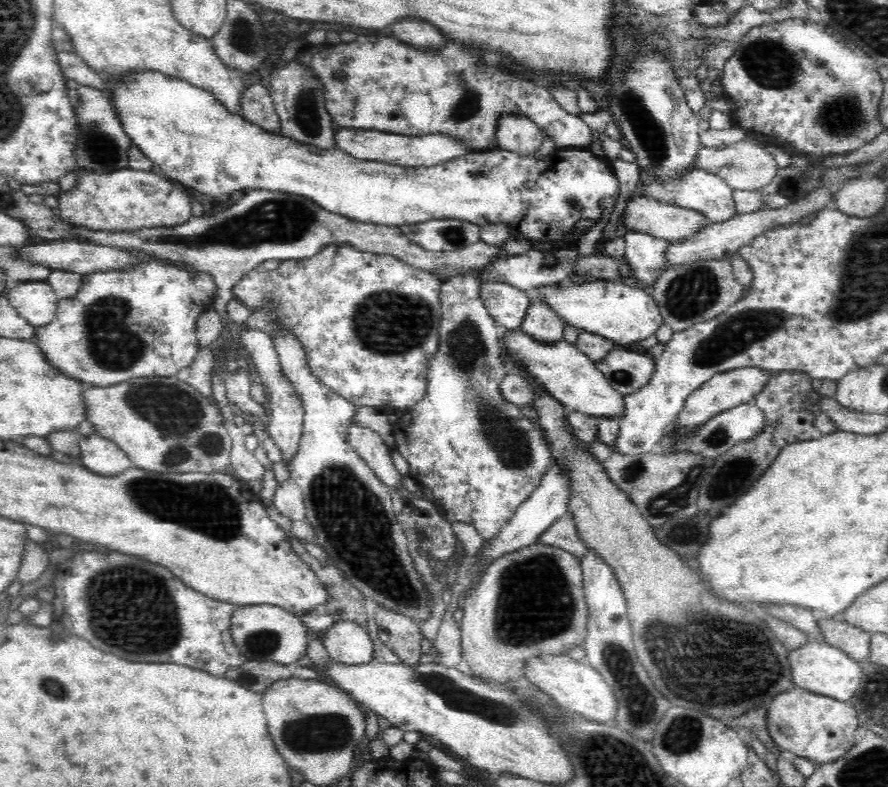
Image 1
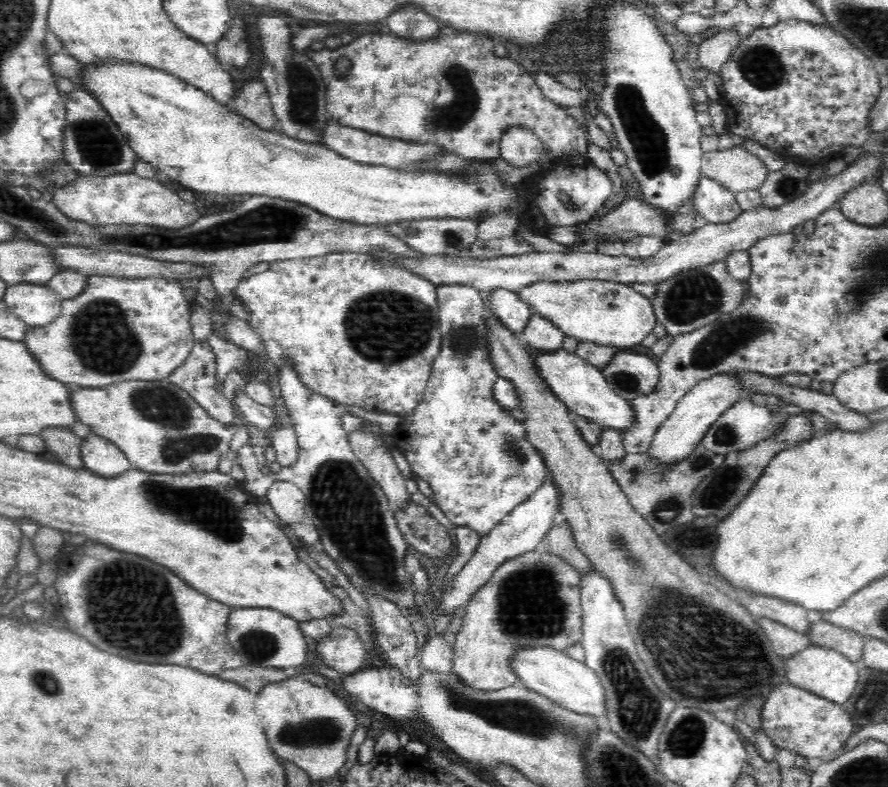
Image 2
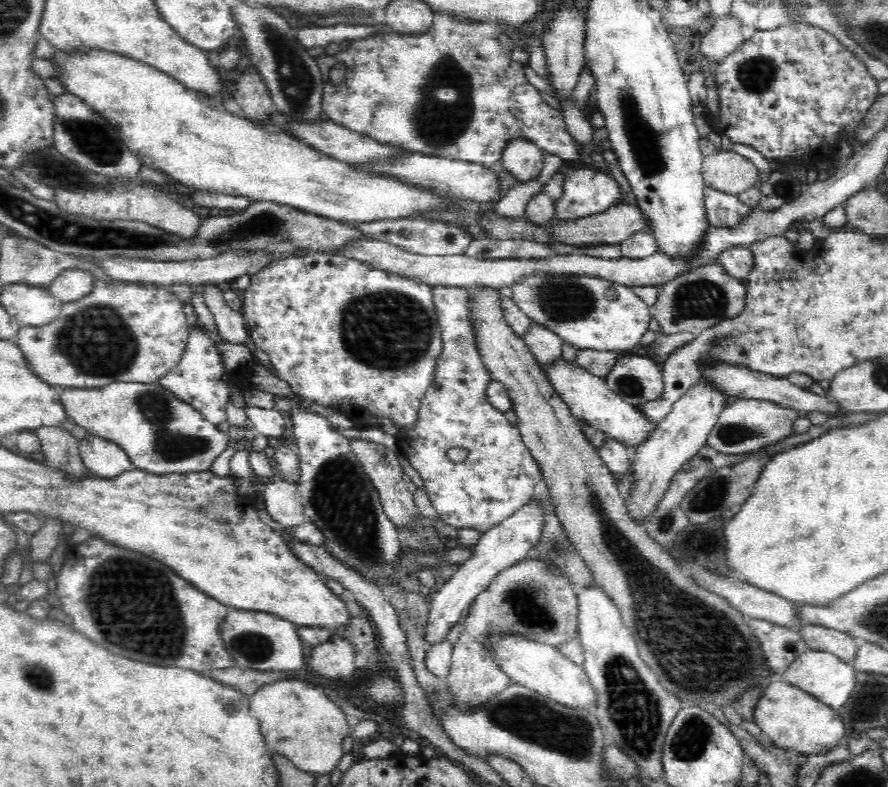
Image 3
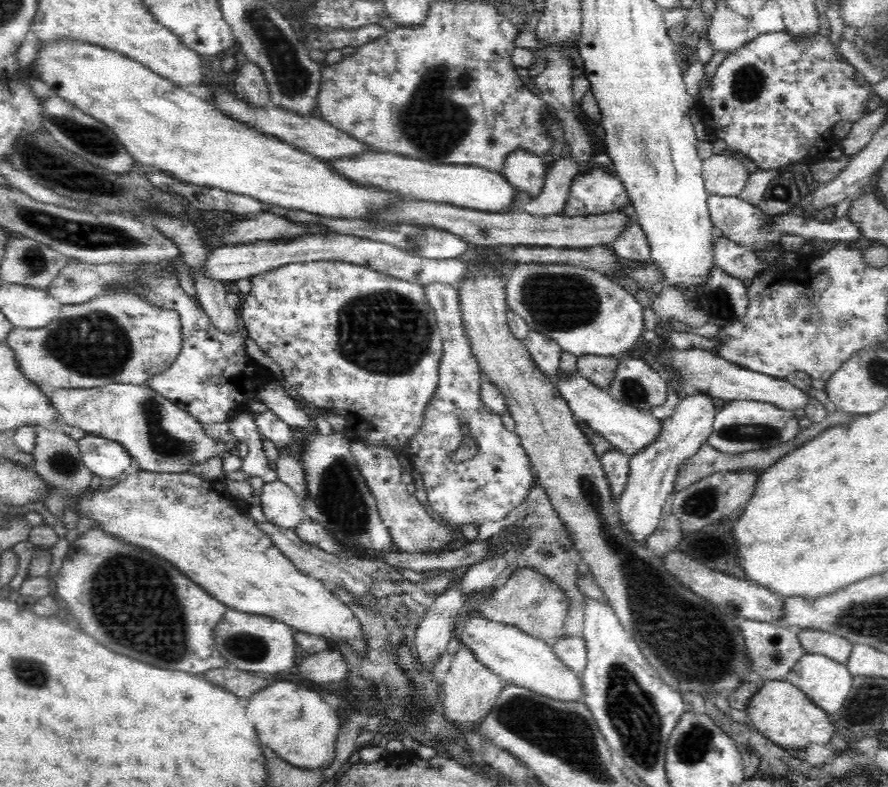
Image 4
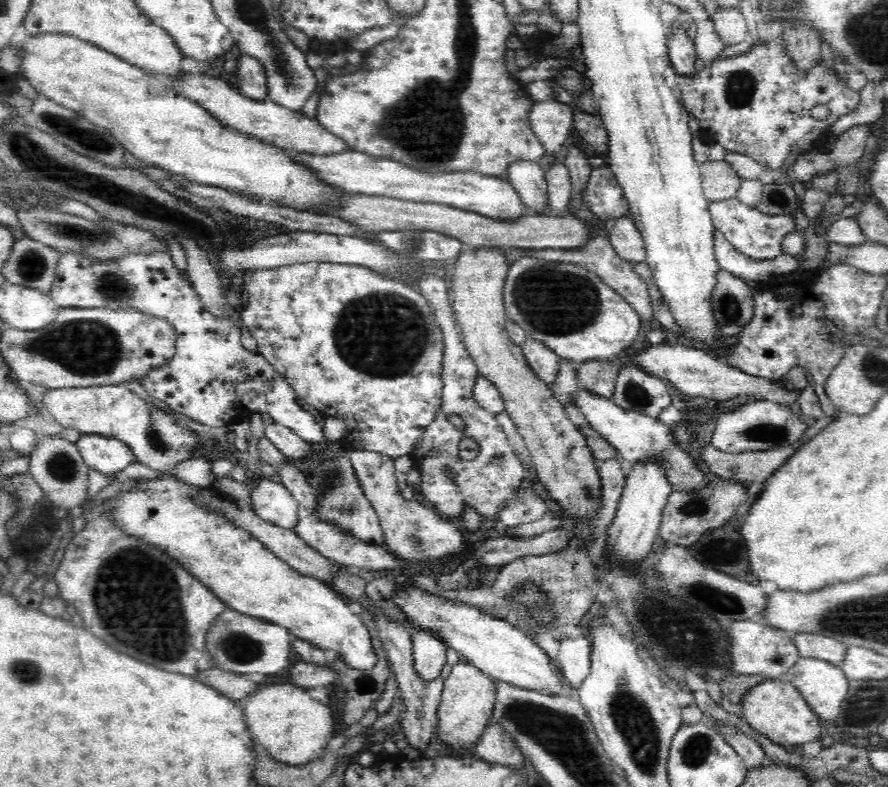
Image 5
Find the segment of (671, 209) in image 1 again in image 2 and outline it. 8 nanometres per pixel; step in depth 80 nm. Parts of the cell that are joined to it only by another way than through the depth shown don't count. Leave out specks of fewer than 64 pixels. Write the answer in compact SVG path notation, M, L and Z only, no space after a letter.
M635 194L625 198L616 206L614 212L608 212L602 220L592 220L586 230L582 230L582 240L590 240L594 236L602 238L620 238L630 240L638 236L652 236L666 239L670 235L667 230L667 218L654 205L638 199Z

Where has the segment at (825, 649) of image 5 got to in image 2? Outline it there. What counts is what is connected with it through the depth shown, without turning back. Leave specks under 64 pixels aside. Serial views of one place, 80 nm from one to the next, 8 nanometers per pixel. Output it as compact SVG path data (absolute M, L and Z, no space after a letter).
M814 618L810 626L810 640L814 646L822 646L834 650L849 661L860 663L864 651L865 638L854 630L832 625L821 619Z

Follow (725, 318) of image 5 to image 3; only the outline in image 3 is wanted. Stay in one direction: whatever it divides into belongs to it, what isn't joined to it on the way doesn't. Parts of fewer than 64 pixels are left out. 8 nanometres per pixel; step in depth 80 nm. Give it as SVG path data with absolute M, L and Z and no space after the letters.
M718 262L702 264L692 272L682 272L680 276L658 286L657 301L649 306L651 315L658 321L662 332L699 333L714 326L725 318L734 318L745 308L747 285L745 281L730 276Z

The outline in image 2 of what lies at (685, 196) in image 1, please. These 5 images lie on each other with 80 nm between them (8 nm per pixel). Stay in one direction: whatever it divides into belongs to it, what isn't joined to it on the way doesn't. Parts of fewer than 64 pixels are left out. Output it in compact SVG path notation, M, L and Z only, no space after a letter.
M701 176L697 184L696 193L693 194L693 209L698 216L702 216L706 223L722 224L736 220L744 210L735 199L735 192L718 184L718 181Z

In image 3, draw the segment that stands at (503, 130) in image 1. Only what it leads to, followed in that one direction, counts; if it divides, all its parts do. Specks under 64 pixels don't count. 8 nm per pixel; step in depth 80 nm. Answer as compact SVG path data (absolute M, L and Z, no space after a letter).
M514 140L508 145L499 165L517 178L520 184L537 180L545 165L542 150L528 140Z

